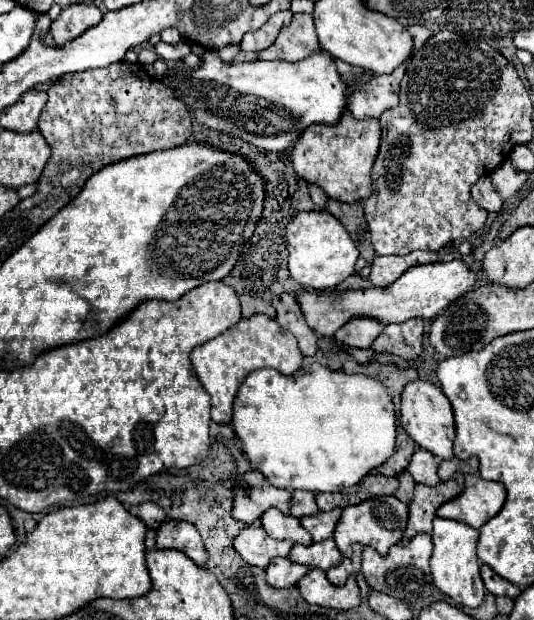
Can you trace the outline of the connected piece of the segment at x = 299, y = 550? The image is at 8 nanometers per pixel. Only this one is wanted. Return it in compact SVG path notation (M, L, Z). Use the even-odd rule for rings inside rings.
M324 539L320 543L312 543L312 545L296 543L290 553L290 559L296 563L302 563L302 565L308 565L312 569L322 569L322 571L328 571L330 567L336 567L344 561L334 539Z

